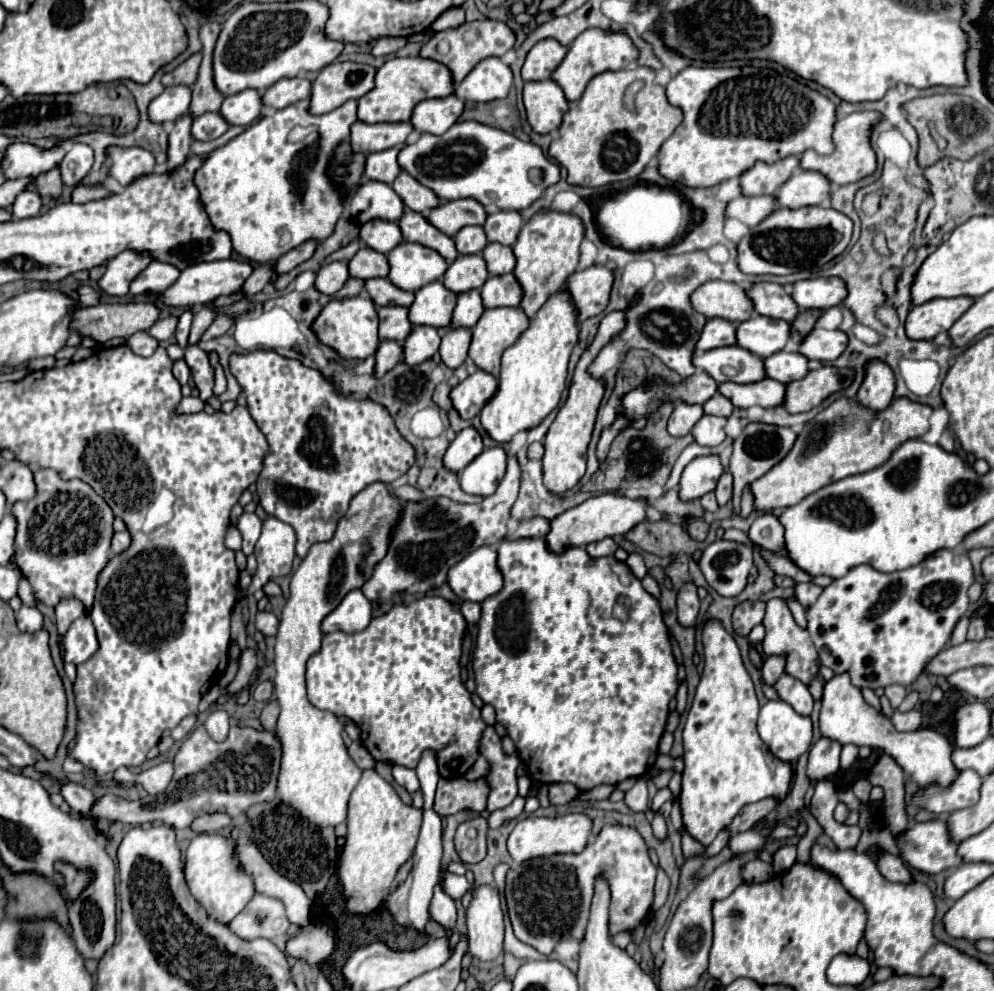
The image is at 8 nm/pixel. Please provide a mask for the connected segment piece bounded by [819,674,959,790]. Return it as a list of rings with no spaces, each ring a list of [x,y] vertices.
[[[847,674],[833,676],[833,680],[825,684],[821,714],[819,714],[819,730],[825,738],[835,740],[843,746],[855,744],[855,746],[869,746],[883,750],[885,754],[893,756],[897,764],[905,770],[905,774],[923,790],[929,786],[949,788],[959,776],[959,770],[951,760],[955,746],[949,742],[949,738],[929,728],[921,728],[915,732],[897,732],[887,716],[879,714],[863,700],[861,690],[851,684]]]

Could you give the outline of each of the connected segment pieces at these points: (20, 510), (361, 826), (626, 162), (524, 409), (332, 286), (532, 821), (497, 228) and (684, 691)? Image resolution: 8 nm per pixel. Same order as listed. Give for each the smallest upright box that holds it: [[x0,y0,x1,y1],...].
[[13,470,113,610],[339,770,421,914],[549,66,683,188],[481,288,579,442],[315,262,349,296],[507,814,593,862],[483,210,523,246],[675,681,688,715]]

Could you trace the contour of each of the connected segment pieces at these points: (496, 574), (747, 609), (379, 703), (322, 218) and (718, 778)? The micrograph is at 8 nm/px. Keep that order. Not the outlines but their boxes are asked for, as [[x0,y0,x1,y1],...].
[[447,546,503,602],[732,600,765,636],[307,596,485,778],[195,98,357,264],[679,620,793,846]]

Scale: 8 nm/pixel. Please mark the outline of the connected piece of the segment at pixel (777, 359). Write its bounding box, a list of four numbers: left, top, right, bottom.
[765,337,809,384]

